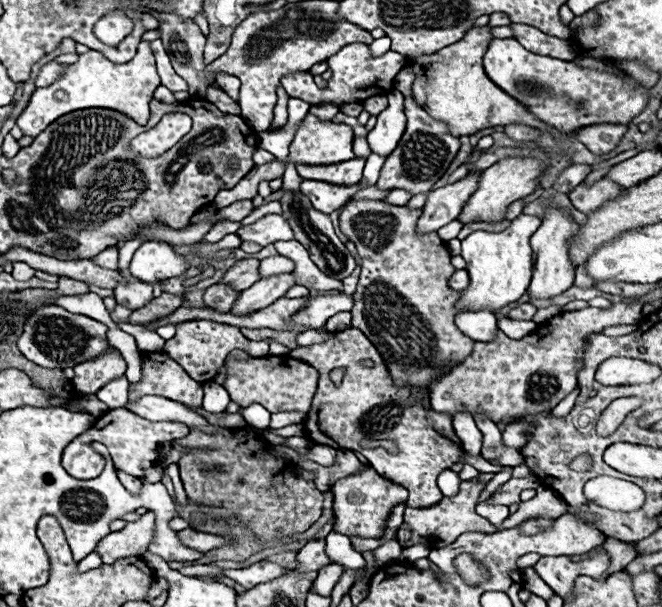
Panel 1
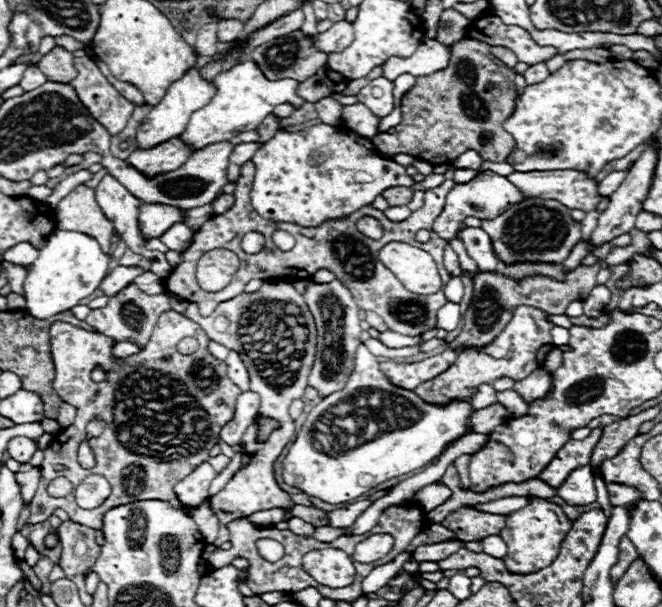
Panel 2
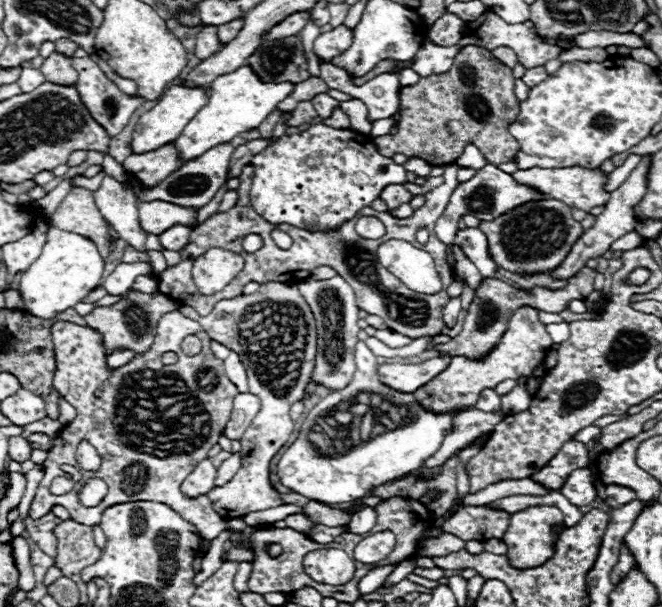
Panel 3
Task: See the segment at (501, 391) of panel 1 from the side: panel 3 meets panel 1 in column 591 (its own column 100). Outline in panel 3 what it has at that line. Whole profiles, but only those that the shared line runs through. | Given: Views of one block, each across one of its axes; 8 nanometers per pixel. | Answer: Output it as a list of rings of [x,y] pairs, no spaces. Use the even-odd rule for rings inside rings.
[[[130,292],[128,298],[120,300],[118,304],[112,304],[106,308],[96,308],[90,314],[86,314],[84,318],[90,328],[94,328],[96,332],[102,334],[106,356],[110,356],[116,350],[132,350],[138,356],[152,348],[156,328],[158,328],[158,318],[162,314],[174,312],[174,310],[176,310],[176,302],[168,296],[150,296],[150,294]]]

